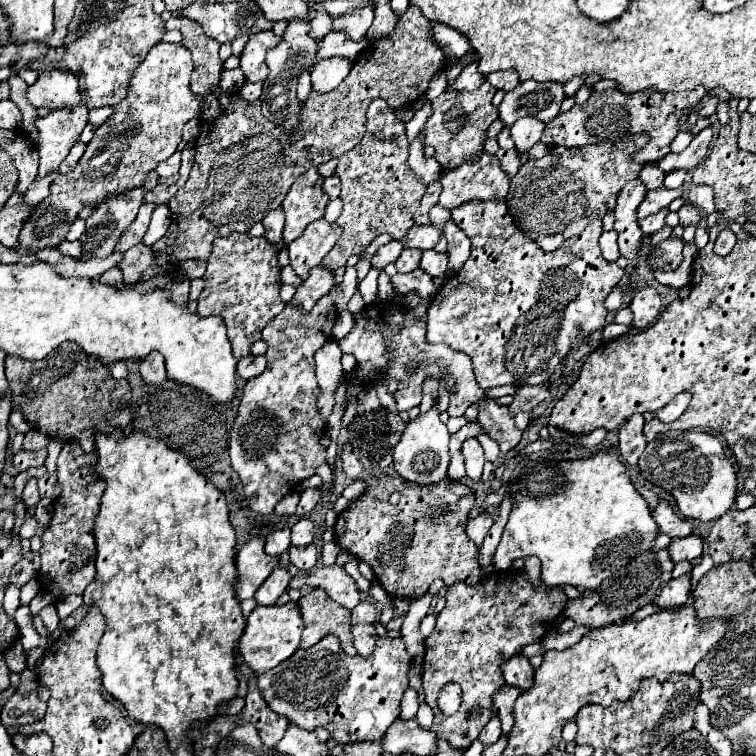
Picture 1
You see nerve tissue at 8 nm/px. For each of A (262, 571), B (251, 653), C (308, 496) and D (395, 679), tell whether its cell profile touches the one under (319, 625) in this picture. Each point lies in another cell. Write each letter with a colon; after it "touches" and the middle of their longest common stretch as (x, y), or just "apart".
A: apart
B: touches (302, 622)
C: apart
D: touches (339, 644)

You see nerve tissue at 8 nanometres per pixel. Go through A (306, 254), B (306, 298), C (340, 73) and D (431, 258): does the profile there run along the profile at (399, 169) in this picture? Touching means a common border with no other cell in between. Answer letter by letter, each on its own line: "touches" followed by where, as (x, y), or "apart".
A: touches (335, 243)
B: touches (326, 268)
C: apart
D: apart

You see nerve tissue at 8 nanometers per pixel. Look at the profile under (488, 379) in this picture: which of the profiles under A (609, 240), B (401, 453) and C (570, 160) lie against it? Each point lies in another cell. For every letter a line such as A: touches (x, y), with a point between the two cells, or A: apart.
A: touches (601, 251)
B: apart
C: touches (537, 241)

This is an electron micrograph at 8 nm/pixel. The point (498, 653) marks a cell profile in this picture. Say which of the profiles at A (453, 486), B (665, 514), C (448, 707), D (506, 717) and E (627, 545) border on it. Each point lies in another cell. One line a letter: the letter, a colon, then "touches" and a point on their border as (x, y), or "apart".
A: touches (466, 583)
B: apart
C: touches (460, 702)
D: touches (493, 697)
E: touches (502, 570)

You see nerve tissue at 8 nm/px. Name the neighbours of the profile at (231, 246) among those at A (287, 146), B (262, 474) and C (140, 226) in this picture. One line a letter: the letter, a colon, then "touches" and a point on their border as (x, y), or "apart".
A: touches (223, 236)
B: touches (271, 319)
C: apart

